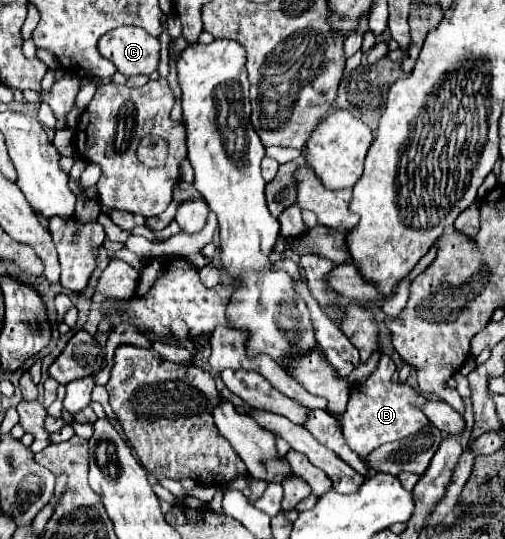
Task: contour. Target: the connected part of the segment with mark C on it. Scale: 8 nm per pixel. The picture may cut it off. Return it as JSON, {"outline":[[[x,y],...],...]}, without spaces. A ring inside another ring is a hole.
{"outline":[[[121,26],[99,38],[99,52],[123,76],[151,74],[159,62],[159,40],[135,26]]]}

